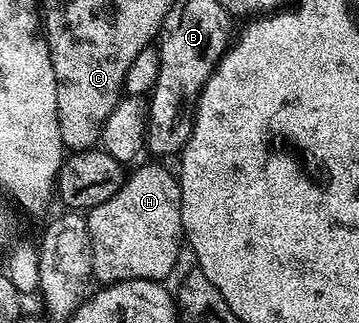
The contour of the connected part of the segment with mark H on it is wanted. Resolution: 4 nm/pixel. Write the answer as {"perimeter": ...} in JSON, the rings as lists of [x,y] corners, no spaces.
{"perimeter":[[[143,165],[126,178],[123,186],[107,202],[93,206],[86,214],[91,246],[93,247],[94,280],[99,283],[116,281],[162,282],[179,261],[179,248],[185,245],[181,223],[181,187],[178,176],[163,165]]]}

